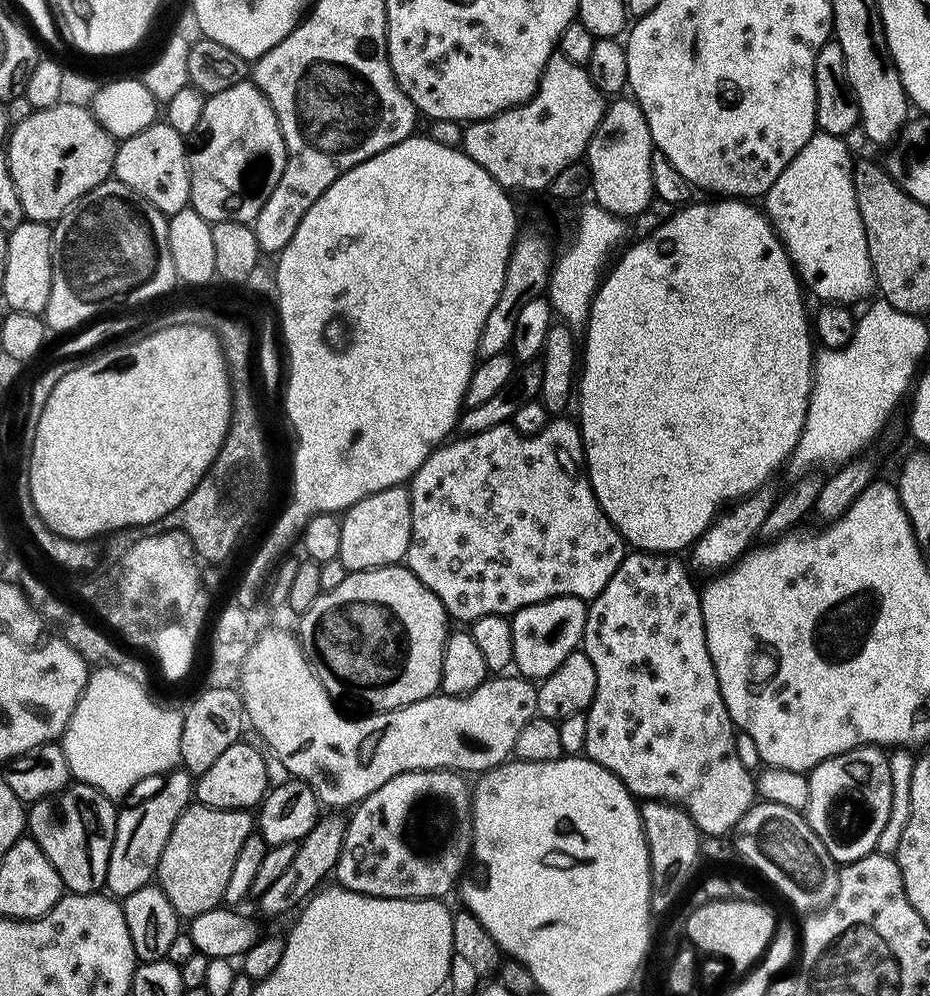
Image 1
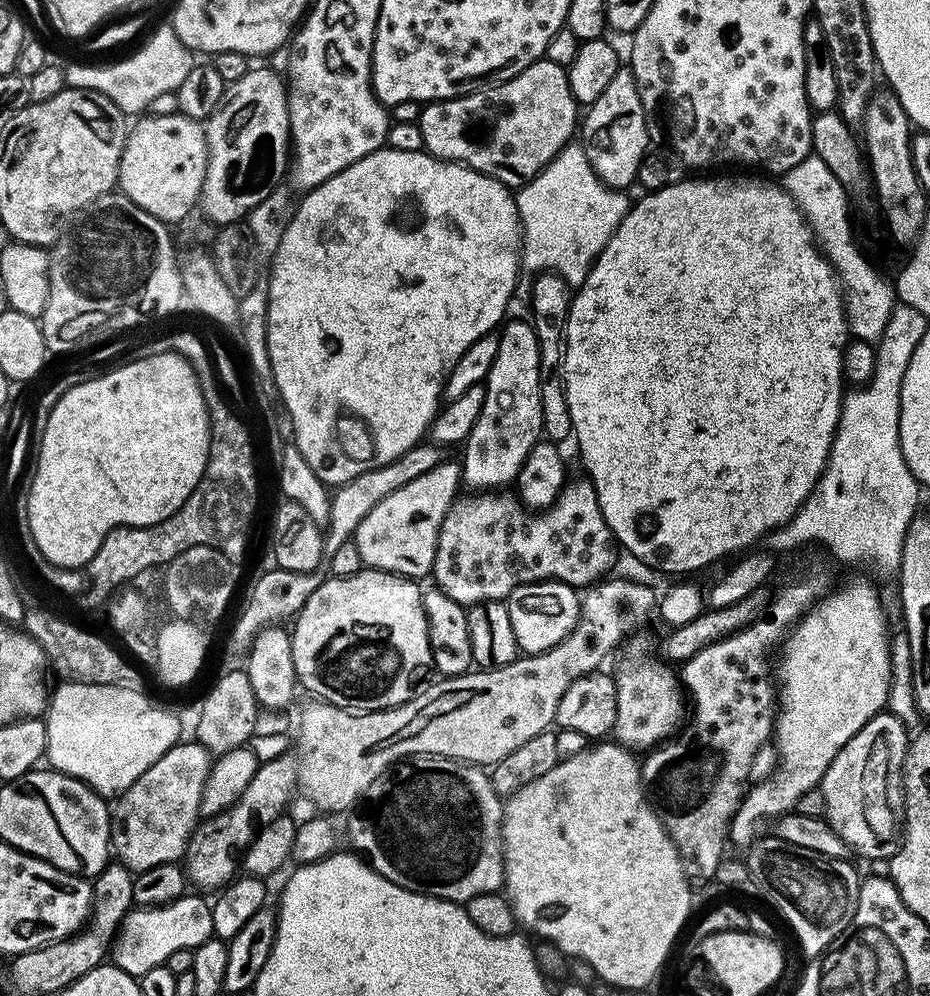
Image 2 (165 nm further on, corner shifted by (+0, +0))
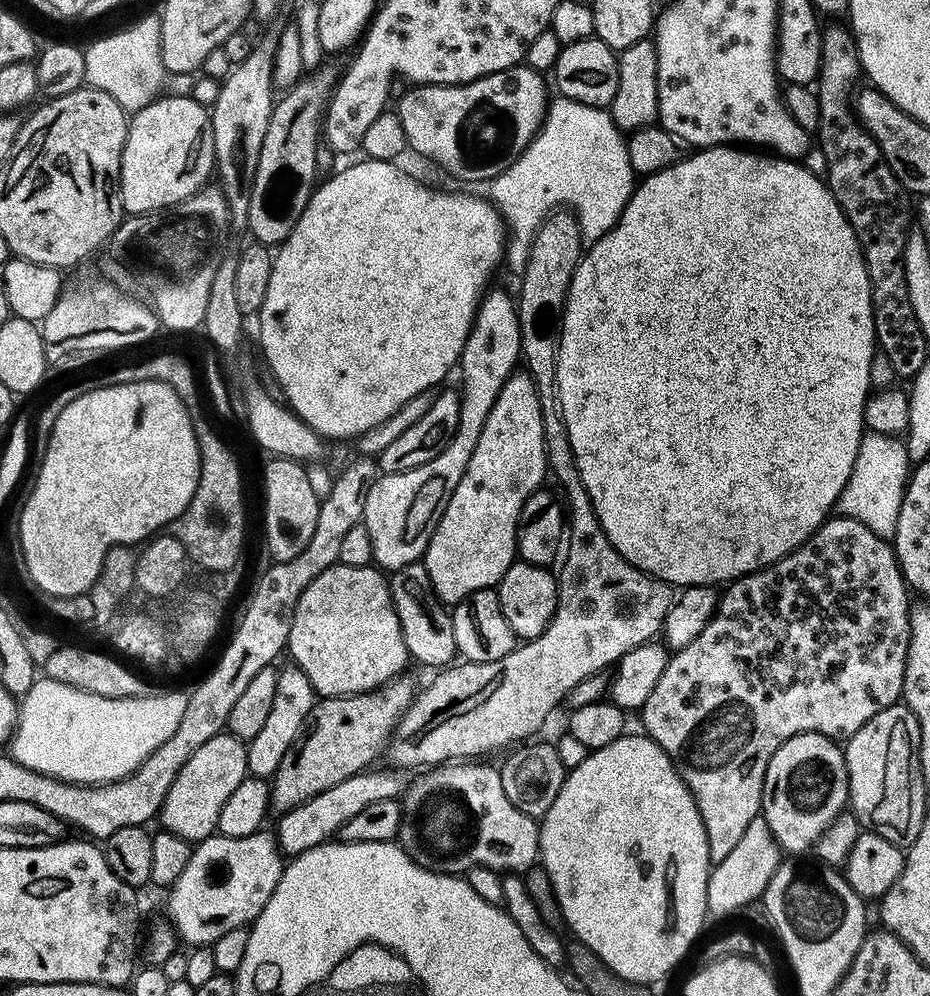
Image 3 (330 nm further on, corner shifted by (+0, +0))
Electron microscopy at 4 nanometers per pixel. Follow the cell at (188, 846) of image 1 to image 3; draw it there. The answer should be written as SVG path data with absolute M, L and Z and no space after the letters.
M401 674L374 692L317 699L312 706L310 727L290 750L286 750L282 766L278 766L275 776L271 777L271 811L276 814L288 812L344 779L371 769L387 749L392 731L401 714L412 705L412 697L417 691L417 685L412 685L408 674Z

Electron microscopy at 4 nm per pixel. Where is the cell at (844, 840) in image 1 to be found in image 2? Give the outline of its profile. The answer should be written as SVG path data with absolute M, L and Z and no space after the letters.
M879 712L834 758L828 767L826 779L831 783L834 793L830 795L830 820L851 849L861 852L868 860L887 861L900 849L906 831L906 812L904 816L904 792L906 796L906 765L908 762L909 729L902 721L894 718L891 712Z

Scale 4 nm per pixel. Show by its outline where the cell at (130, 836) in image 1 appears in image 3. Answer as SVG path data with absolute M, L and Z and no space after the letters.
M221 734L210 738L210 742L202 742L194 754L178 770L178 778L170 786L160 807L158 820L163 831L178 834L189 842L205 840L217 831L222 806L226 806L226 798L238 790L238 786L249 775L248 749L245 741L231 734Z

